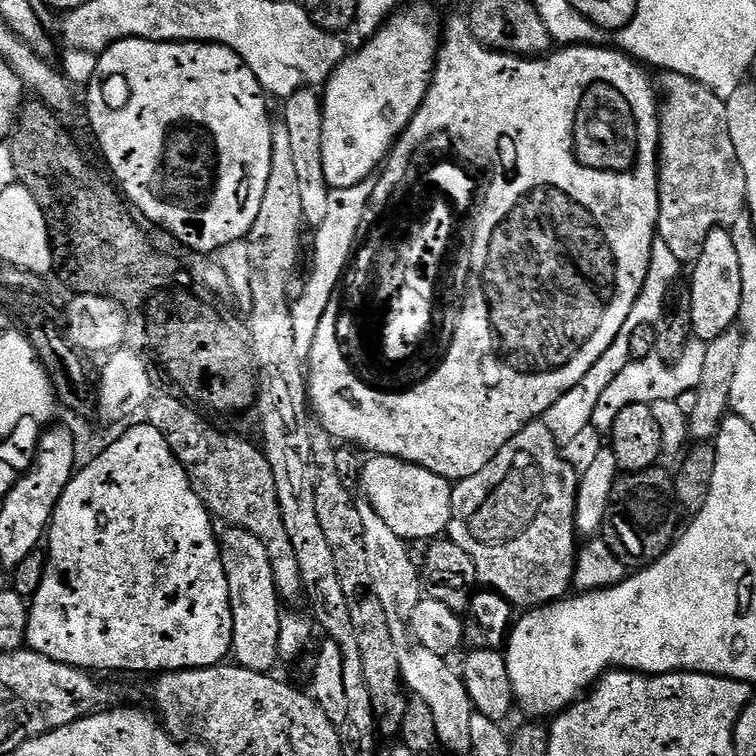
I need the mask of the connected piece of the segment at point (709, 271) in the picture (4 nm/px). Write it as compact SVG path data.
M727 227L715 228L706 238L702 254L694 261L692 270L692 334L695 339L707 342L727 332L740 318L742 275L732 233Z

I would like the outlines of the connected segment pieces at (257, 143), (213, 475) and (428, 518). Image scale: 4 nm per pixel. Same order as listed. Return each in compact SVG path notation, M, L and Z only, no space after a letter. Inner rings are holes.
M119 40L110 45L105 52L99 53L97 69L86 85L88 91L88 120L92 123L92 132L100 143L100 152L112 171L111 179L118 185L125 201L137 213L141 212L152 224L165 228L180 244L185 244L192 252L216 252L219 248L228 248L247 237L262 208L262 194L266 192L269 178L270 158L272 157L272 125L268 118L268 104L260 83L254 78L250 66L242 62L234 50L221 44L201 44L194 40L174 42L154 42L153 40Z
M175 395L159 396L148 401L147 423L154 425L166 438L170 450L186 470L194 494L198 494L204 507L217 521L225 520L225 525L254 534L254 538L266 546L266 554L270 554L270 566L274 570L276 589L281 597L296 596L299 592L301 595L298 557L294 555L290 534L286 534L286 522L282 522L278 486L274 486L274 470L270 470L270 462L263 451L240 436L227 436L219 432L183 399Z
M372 454L363 461L362 491L365 492L363 495L368 505L375 510L378 518L382 518L382 522L386 522L386 526L390 526L390 530L394 530L394 534L398 534L398 538L406 542L413 542L412 540L431 542L441 534L447 533L448 523L452 517L452 489L453 485L438 474L430 474L430 470L399 460L397 456Z

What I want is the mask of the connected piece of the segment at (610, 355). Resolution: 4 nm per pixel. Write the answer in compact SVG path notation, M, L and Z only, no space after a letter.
M658 238L653 240L650 270L646 270L642 290L630 310L630 318L626 318L626 322L622 326L618 338L614 338L610 350L606 350L606 354L602 354L602 358L598 358L598 362L594 362L594 366L590 366L586 378L582 378L582 382L578 386L566 390L566 394L562 394L562 398L558 398L558 402L554 402L554 406L550 406L550 410L544 412L542 423L548 427L550 434L554 434L557 445L563 446L566 442L570 442L570 438L575 438L579 432L586 430L588 424L591 424L594 418L594 406L598 406L598 398L602 398L606 386L610 386L610 382L614 382L614 378L618 378L621 370L630 363L628 351L632 348L632 331L635 328L644 328L647 324L648 327L654 326L659 322L661 316L665 315L666 305L669 303L668 291L671 290L672 283L679 278L680 271L682 271L681 262L678 258L674 258L674 254L666 247L666 242L662 242Z

